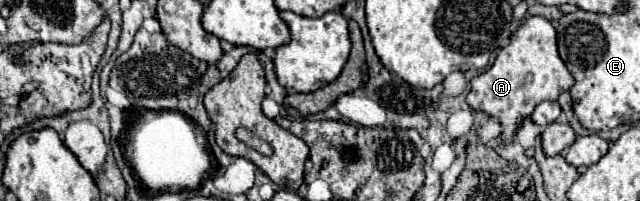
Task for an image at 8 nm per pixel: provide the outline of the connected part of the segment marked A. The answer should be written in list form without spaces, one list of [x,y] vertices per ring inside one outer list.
[[[531,16],[513,32],[509,46],[505,46],[493,66],[471,80],[471,92],[467,102],[493,118],[501,120],[501,140],[509,142],[515,134],[515,124],[531,116],[537,104],[543,100],[557,100],[561,92],[569,90],[573,84],[571,74],[567,72],[563,60],[557,52],[557,32],[551,22],[543,16]]]

